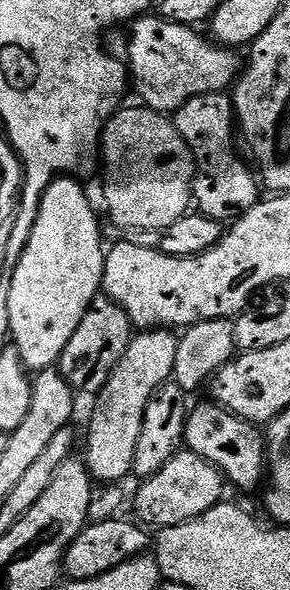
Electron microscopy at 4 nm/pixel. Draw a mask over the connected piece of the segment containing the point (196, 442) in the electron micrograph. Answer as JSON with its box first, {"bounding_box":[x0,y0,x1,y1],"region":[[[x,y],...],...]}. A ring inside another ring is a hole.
{"bounding_box":[184,401,267,488],"region":[[[207,401],[189,411],[184,429],[184,446],[218,467],[229,483],[234,482],[240,488],[254,488],[257,485],[258,488],[267,463],[267,441],[263,431],[255,423],[238,417],[219,403]]]}

